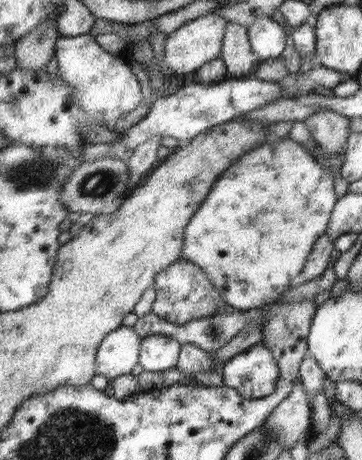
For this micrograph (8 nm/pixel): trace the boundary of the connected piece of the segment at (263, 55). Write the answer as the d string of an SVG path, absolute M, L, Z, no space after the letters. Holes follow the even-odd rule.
M257 18L248 28L248 39L251 41L252 52L260 61L266 59L279 59L283 46L287 44L287 34L281 24L275 24L275 20L269 18ZM275 28L277 28L277 40L275 40Z

